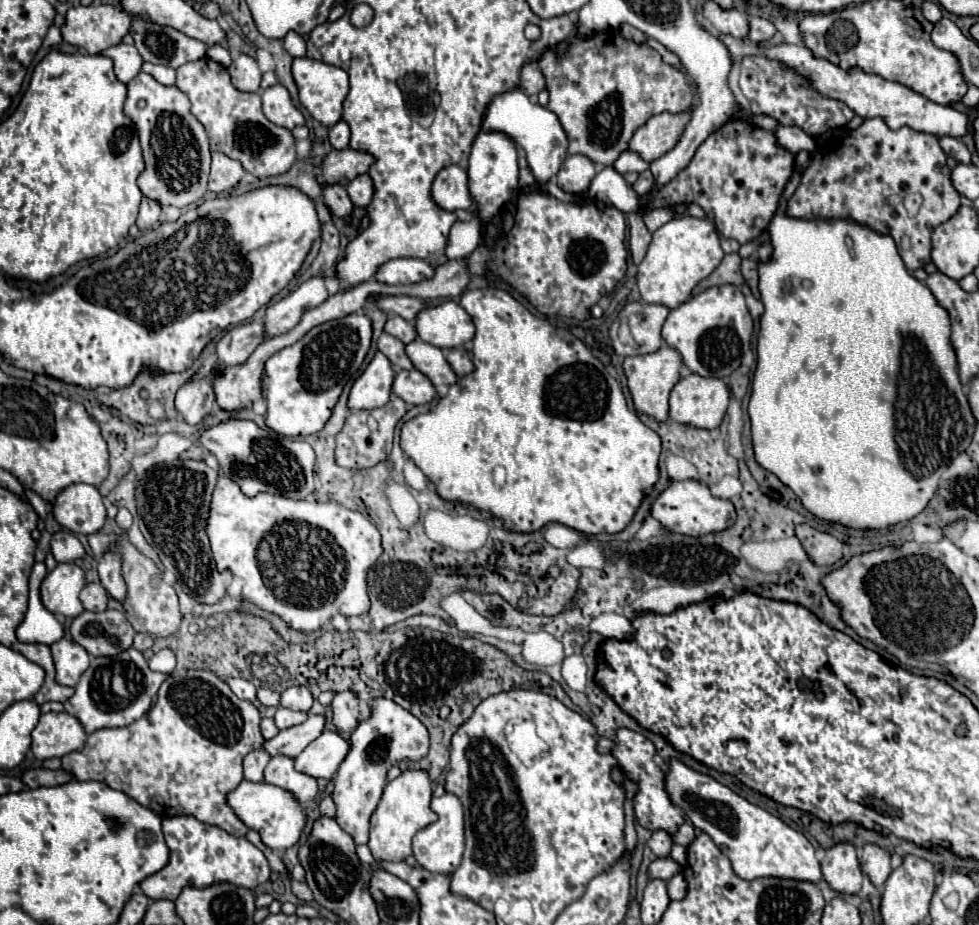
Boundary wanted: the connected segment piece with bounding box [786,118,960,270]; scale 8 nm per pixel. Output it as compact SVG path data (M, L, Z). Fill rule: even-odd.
M882 118L864 120L860 128L852 130L846 138L836 140L828 148L816 150L810 166L802 174L802 182L794 196L788 200L788 216L794 218L852 218L870 226L880 234L888 234L896 240L898 252L908 270L924 268L930 262L932 252L931 233L938 224L946 222L960 208L960 194L950 182L950 168L946 166L946 154L942 152L938 138L914 132L912 128L890 130ZM908 198L914 202L914 210L908 206Z

